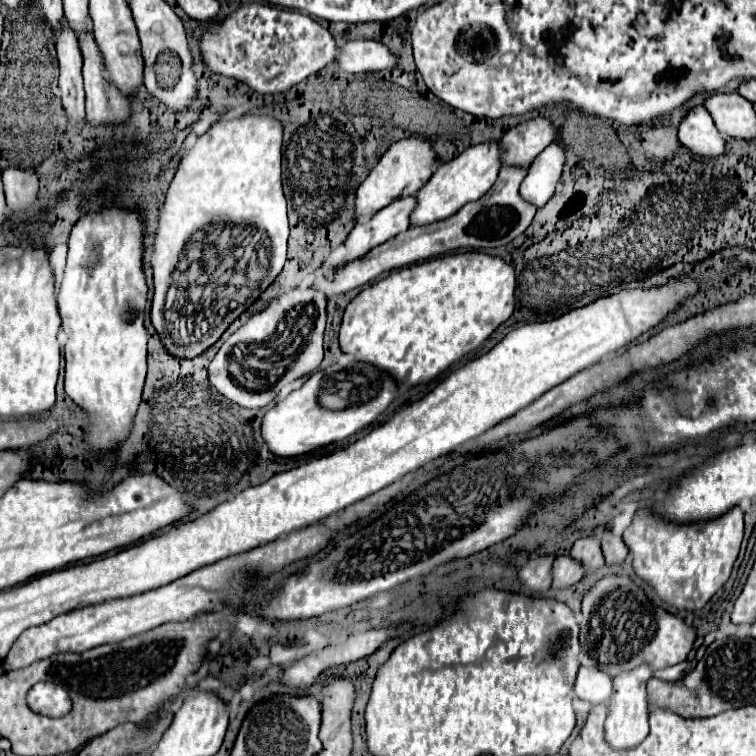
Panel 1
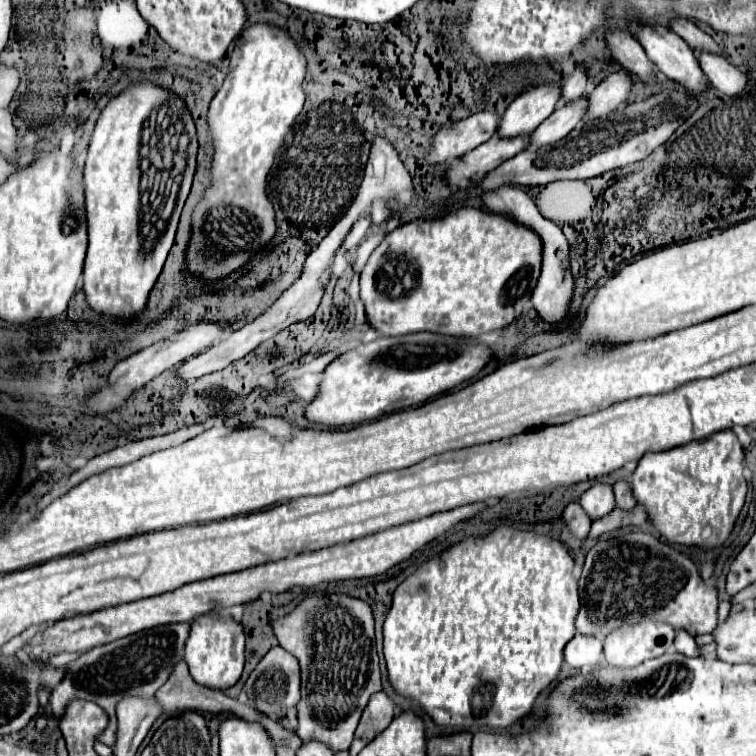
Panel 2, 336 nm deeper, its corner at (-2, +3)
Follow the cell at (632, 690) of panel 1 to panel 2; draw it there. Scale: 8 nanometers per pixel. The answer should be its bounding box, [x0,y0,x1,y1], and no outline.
[604,620,674,668]

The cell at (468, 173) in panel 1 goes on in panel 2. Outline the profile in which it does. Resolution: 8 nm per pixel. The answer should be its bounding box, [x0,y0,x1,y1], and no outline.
[498,82,562,138]

